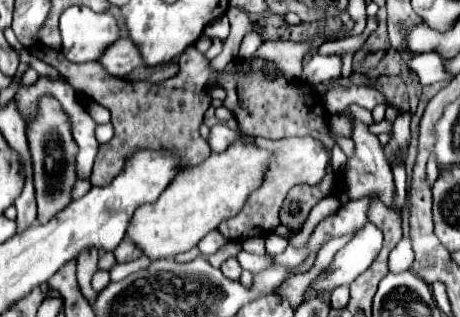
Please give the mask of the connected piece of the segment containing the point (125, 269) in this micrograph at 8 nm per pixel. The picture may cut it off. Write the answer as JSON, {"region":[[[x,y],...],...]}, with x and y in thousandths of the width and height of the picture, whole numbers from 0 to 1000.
{"region":[[[309,808],[309,814],[296,820],[296,826],[248,833],[243,852],[239,852],[239,883],[243,883],[243,890],[261,890],[261,883],[270,883],[274,871],[283,871],[287,858],[296,858],[296,852],[304,852],[304,845],[313,845],[313,839],[322,839],[322,833],[326,833],[326,820],[322,820],[317,808]]]}

